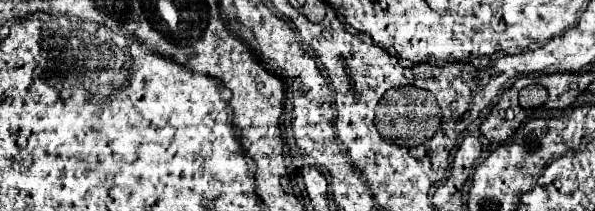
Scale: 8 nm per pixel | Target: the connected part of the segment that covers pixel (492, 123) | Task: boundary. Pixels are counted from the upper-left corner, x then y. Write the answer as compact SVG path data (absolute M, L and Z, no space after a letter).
M518 81L508 91L502 93L500 101L492 107L490 115L480 125L480 131L486 139L506 141L526 119L526 111L518 103L518 91L526 85L526 81Z

